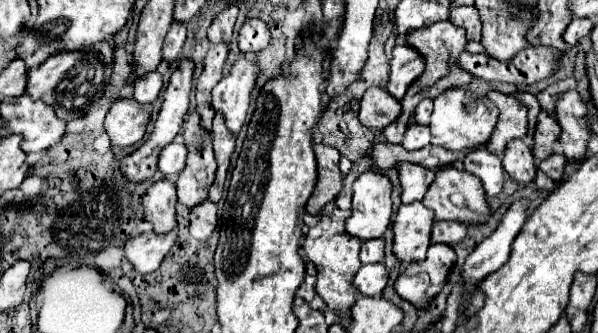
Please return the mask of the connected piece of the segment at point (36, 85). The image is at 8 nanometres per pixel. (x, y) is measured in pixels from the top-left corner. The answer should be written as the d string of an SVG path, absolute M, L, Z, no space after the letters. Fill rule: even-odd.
M96 42L82 50L60 50L52 54L38 68L28 70L28 86L26 92L50 104L62 120L70 122L76 116L84 116L88 108L102 96L106 84L106 72L114 66L114 44L112 42Z

